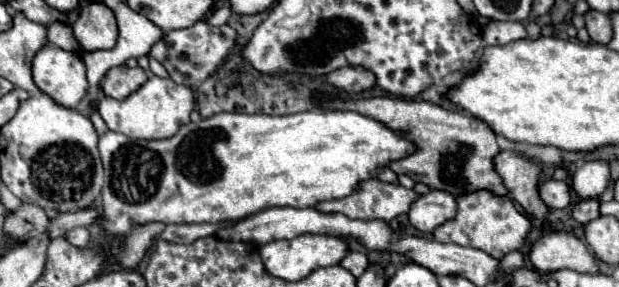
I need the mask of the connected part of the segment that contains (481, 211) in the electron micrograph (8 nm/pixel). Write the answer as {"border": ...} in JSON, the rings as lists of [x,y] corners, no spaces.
{"border":[[[479,189],[479,193],[463,193],[463,197],[455,197],[455,201],[455,217],[439,225],[439,229],[433,229],[435,241],[471,245],[487,251],[495,259],[501,259],[527,243],[529,233],[533,229],[533,221],[525,213],[519,213],[509,197],[495,197],[495,193],[487,193],[487,189]]]}

